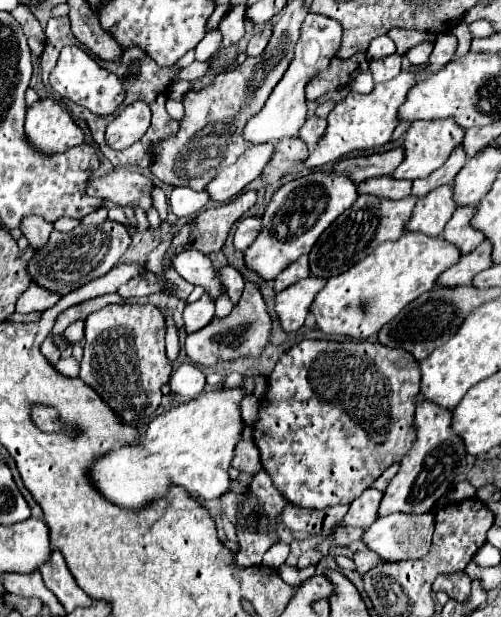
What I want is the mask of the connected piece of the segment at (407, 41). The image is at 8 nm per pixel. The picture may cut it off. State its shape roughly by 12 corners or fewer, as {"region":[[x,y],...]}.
{"region":[[391,29],[399,55],[419,43],[435,43],[435,33]]}

